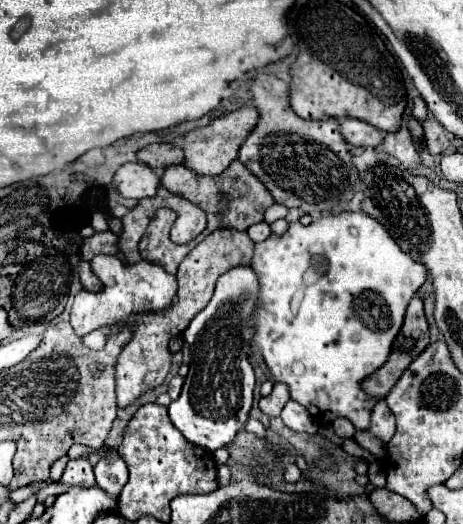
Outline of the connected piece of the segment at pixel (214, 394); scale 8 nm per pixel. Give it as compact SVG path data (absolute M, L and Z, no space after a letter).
M252 266L228 270L216 282L216 290L208 306L190 322L184 332L194 356L194 372L184 382L182 394L168 406L172 424L184 438L210 452L230 444L248 420L254 394L254 368L248 360L248 350L254 340L252 314L258 306L258 276Z

